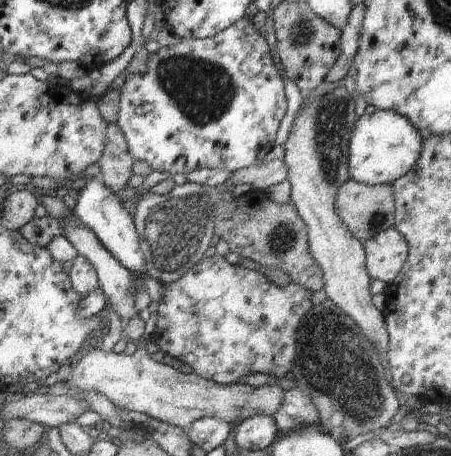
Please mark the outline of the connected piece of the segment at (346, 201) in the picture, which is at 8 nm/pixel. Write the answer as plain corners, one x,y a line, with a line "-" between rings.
348,179
338,190
335,201
335,212
340,216
348,231
357,240
364,243
377,233
393,227
395,218
393,187
391,184
369,186

